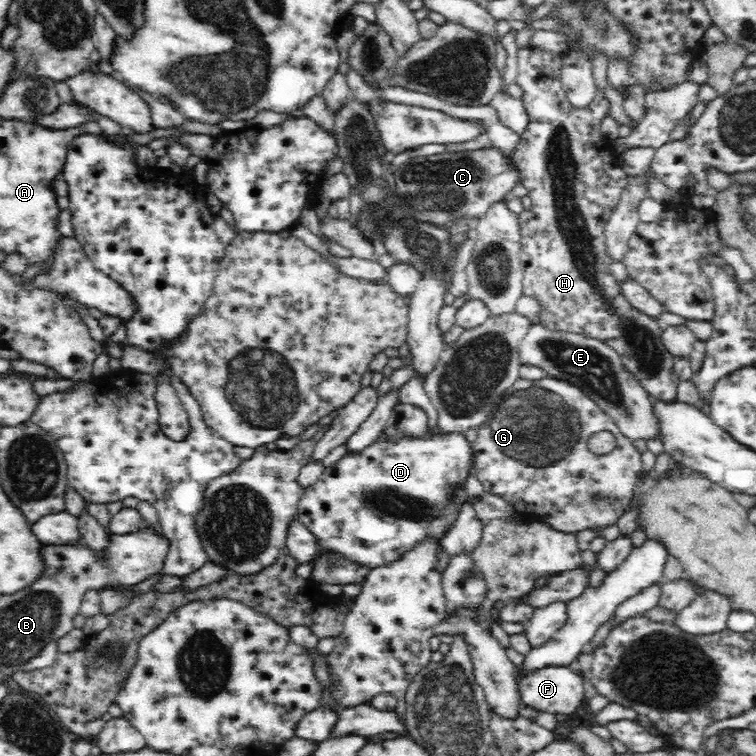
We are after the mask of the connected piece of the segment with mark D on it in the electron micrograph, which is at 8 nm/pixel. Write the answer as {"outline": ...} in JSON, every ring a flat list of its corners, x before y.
{"outline":[[440,431,434,433,427,433,425,438,410,439,410,436,405,436,404,439,398,440,396,443,386,443,384,436,370,444,360,452,345,454,334,466,325,467,320,475,320,478,312,485,305,488,303,495,299,502,299,509,297,520,304,526,308,527,310,532,316,535,318,539,318,551,320,549,332,549,338,551,346,558,366,565,369,569,376,565,384,565,388,561,396,560,404,551,411,549,420,539,426,535,442,535,446,534,451,529,452,523,455,521,460,508,453,506,449,500,449,492,458,484,466,484,470,470,472,470,472,460,474,460,473,450,471,444,466,440,462,433,448,433]]}

